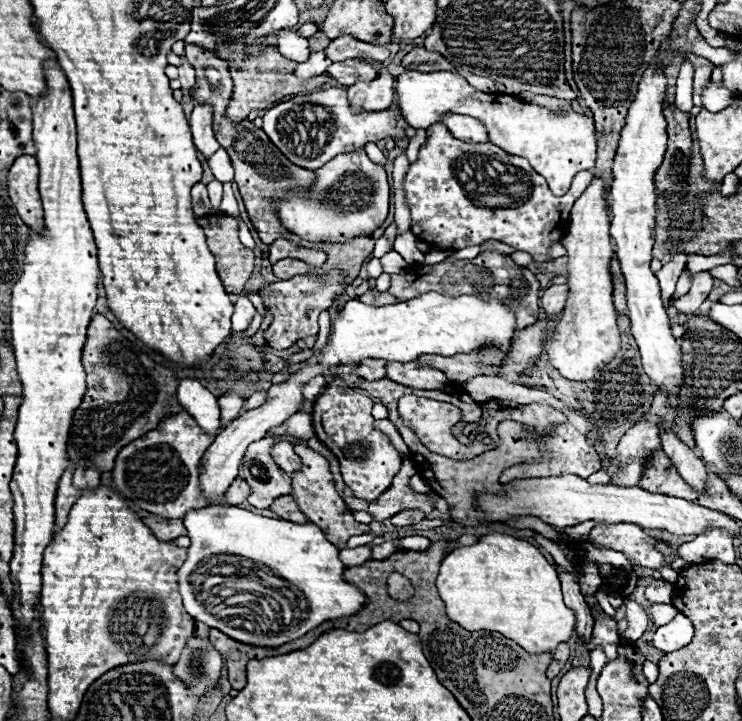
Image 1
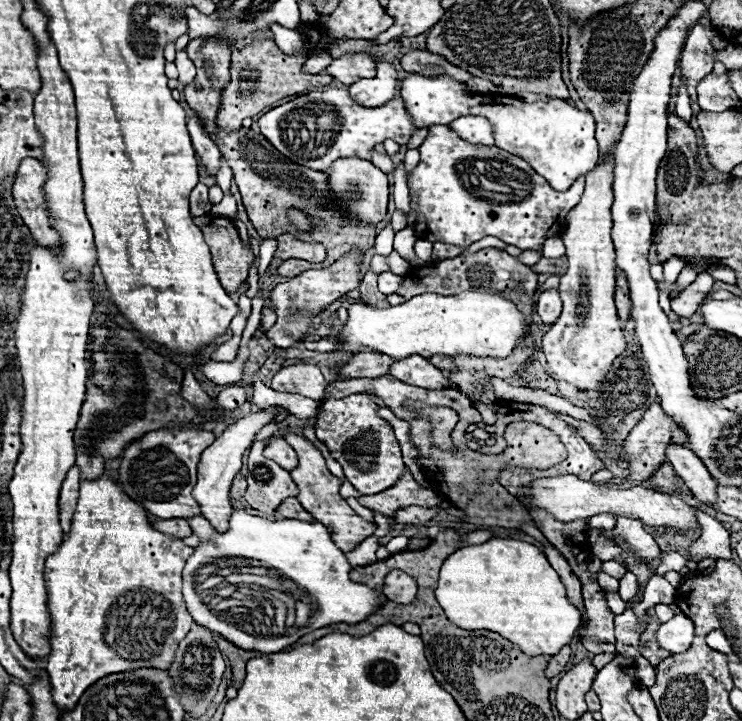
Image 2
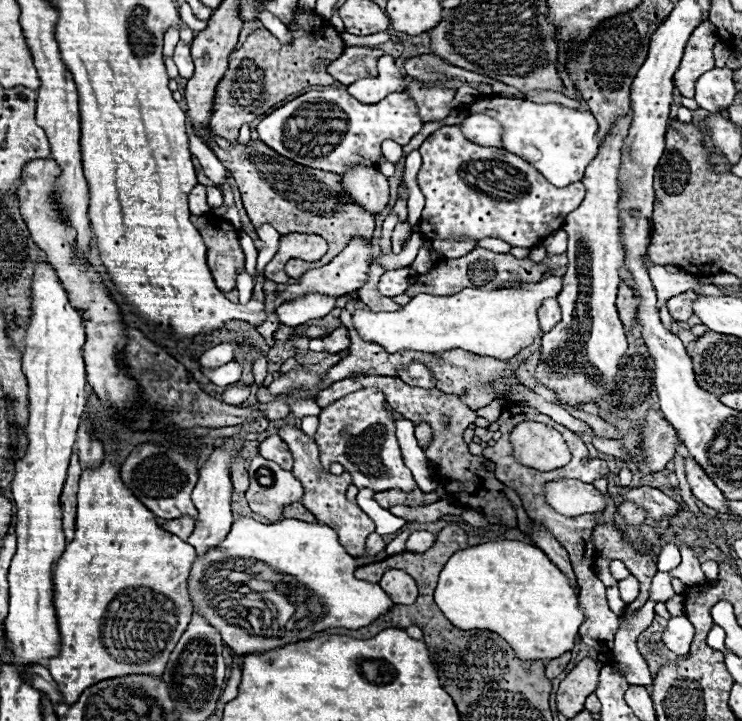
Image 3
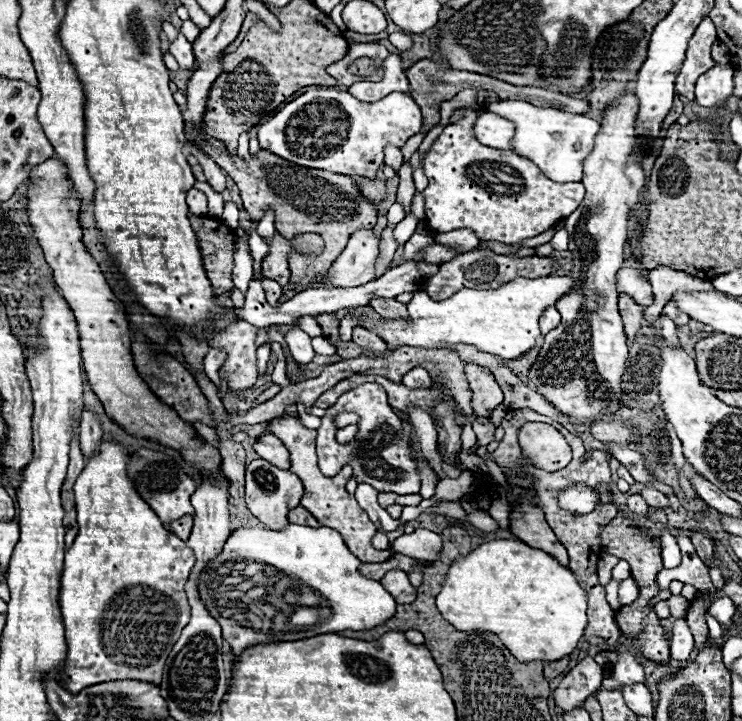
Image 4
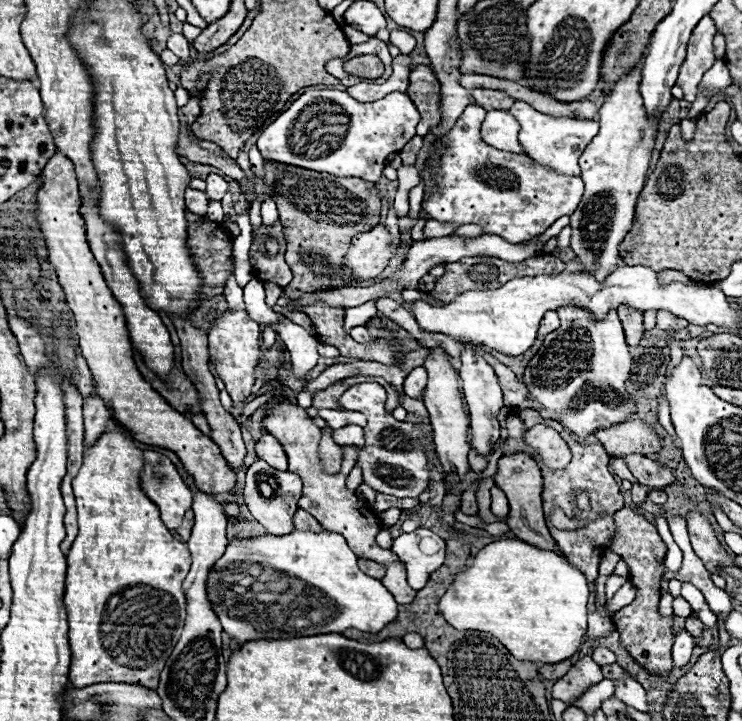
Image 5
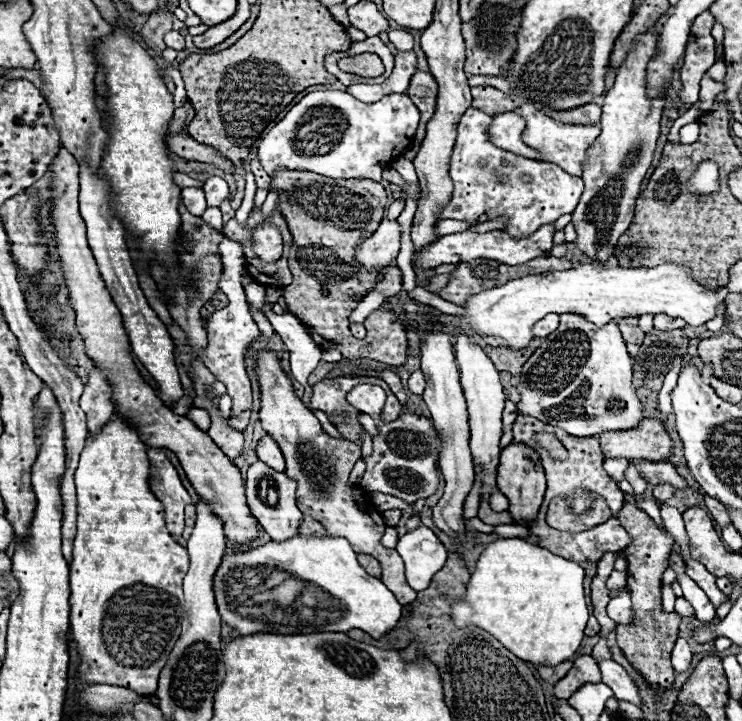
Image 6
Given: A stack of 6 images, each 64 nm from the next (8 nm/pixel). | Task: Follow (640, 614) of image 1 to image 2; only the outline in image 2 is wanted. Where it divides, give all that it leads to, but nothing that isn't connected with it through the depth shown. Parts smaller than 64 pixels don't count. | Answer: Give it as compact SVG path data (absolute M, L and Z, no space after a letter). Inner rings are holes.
M656 574L652 576L650 580L648 580L643 601L631 606L636 616L638 616L638 620L640 620L640 634L646 629L646 610L649 607L656 606L656 604L670 605L672 602L674 602L675 597L675 588L669 582L667 582L664 576L659 576Z

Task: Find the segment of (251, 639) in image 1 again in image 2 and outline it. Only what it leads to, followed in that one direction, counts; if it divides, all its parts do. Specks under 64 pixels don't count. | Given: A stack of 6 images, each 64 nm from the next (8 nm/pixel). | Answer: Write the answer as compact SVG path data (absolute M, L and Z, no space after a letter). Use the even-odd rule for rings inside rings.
M232 512L230 528L224 534L218 534L208 524L208 520L202 516L194 516L190 520L190 526L192 526L192 532L202 540L202 544L198 548L194 548L194 554L188 558L188 562L184 566L182 592L184 592L188 612L192 614L192 618L198 624L210 628L212 632L220 632L220 636L224 636L230 644L236 644L238 648L252 648L262 654L280 652L320 626L360 624L360 620L364 620L364 616L368 616L368 612L376 612L376 608L380 608L380 604L384 604L384 600L388 600L388 598L384 598L382 592L378 592L366 584L358 584L358 582L350 580L348 572L352 570L352 564L348 562L346 554L334 544L330 530L326 526L322 526L320 522L300 522L300 520L290 520L290 518L264 520L258 516L250 516L246 512ZM220 556L248 556L250 560L260 560L262 564L268 564L268 568L276 568L276 572L294 580L300 588L306 588L306 592L312 594L312 598L318 604L318 612L314 612L310 616L308 626L294 628L290 634L278 636L278 638L276 636L272 636L272 638L252 636L252 634L246 634L244 630L240 630L238 626L228 624L224 620L224 616L220 616L210 606L210 598L208 598L208 594L212 594L212 596L216 594L216 590L212 590L216 584L212 584L212 582L218 580L218 576L212 574L212 562Z

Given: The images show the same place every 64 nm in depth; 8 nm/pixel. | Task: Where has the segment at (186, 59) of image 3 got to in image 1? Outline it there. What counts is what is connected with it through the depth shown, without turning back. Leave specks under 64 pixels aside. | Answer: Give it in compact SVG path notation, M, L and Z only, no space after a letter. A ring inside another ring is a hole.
M184 58L182 60L182 64L178 66L178 70L180 70L180 82L182 82L182 90L186 92L186 90L190 90L192 86L194 86L194 80L196 80L196 70L188 64L188 60Z

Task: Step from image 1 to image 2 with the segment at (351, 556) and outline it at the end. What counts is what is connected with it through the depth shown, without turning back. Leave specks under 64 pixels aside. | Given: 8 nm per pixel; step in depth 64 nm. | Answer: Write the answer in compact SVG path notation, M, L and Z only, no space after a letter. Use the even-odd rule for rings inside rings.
M368 536L360 544L360 548L356 548L356 550L352 550L352 552L346 554L348 556L348 562L352 566L356 566L356 564L372 564L372 562L376 562L376 550L378 548L380 548L378 538L376 536Z

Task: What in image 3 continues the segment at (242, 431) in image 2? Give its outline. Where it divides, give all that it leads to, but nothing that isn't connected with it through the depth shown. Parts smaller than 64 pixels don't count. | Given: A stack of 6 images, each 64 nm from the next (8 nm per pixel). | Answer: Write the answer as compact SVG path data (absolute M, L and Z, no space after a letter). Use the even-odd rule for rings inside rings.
M228 440L214 448L206 462L200 468L200 478L196 488L192 490L192 502L198 508L198 516L196 516L196 528L190 534L190 538L186 540L188 544L192 544L198 552L198 556L204 556L208 552L208 548L214 548L216 544L220 544L220 540L224 540L224 536L228 536L230 526L232 526L232 512L230 512L230 496L232 496L232 482L230 482L230 466L234 462L234 454L242 450L242 440Z

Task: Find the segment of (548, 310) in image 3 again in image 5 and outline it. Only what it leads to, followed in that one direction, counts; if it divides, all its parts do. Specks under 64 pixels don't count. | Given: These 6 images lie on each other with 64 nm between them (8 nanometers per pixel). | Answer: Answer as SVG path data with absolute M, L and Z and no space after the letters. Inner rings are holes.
M546 312L546 314L544 314L544 318L540 320L538 334L540 334L540 336L546 336L548 332L556 330L558 326L560 326L560 318L558 318L558 314L556 314L556 312Z

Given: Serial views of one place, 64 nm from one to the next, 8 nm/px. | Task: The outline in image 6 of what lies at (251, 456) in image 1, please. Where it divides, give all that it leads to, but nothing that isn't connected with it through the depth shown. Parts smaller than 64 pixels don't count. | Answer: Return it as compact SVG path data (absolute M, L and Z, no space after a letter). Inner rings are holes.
M260 460L250 464L248 474L246 474L246 498L248 498L248 506L250 506L252 514L262 524L262 528L266 530L268 536L288 538L288 536L298 534L302 512L296 506L296 482L290 480L284 472L276 472ZM260 490L268 490L268 492L262 494ZM270 502L276 502L276 504L270 504Z

